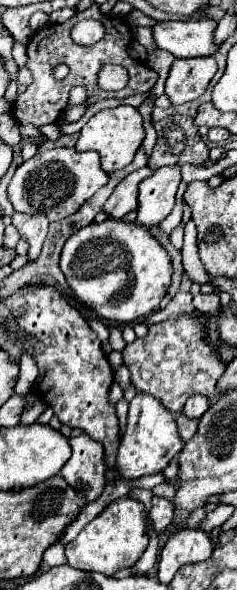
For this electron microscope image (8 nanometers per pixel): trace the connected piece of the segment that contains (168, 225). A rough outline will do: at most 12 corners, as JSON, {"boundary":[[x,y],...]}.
{"boundary":[[187,183],[178,187],[175,205],[160,228],[170,235],[182,219],[183,194]]}

